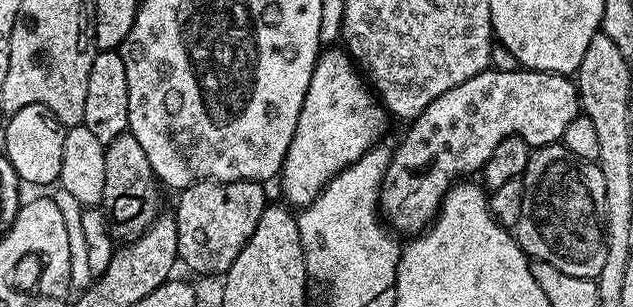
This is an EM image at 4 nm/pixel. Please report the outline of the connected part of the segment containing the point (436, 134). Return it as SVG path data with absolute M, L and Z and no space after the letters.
M487 69L476 73L476 77L468 77L468 81L456 85L456 89L448 89L448 93L440 93L440 97L436 97L436 101L432 101L432 105L428 105L424 109L424 113L417 115L409 126L407 126L410 128L407 129L406 136L399 141L398 148L396 146L393 148L390 164L382 178L382 188L378 190L378 206L381 214L384 216L385 222L395 232L401 233L403 231L406 237L413 237L425 231L430 226L434 216L438 214L438 209L442 205L442 198L445 197L455 180L459 177L473 176L470 175L473 171L474 174L481 172L482 167L488 161L488 157L492 157L492 149L496 149L496 145L500 145L500 141L504 141L504 137L518 135L532 149L536 147L547 147L550 143L559 142L560 133L568 125L568 121L572 121L579 114L578 88L573 78L564 75L554 75L550 71L531 71L529 69L519 69L516 71Z

